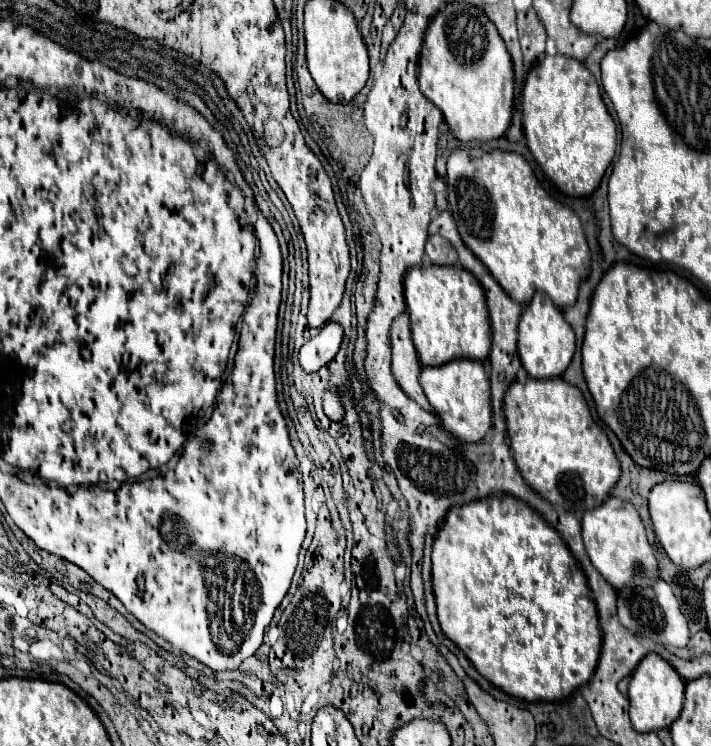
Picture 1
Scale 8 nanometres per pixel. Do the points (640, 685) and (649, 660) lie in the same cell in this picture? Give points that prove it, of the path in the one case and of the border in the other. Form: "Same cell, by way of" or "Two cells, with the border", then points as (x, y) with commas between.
Same cell, by way of (640, 673)

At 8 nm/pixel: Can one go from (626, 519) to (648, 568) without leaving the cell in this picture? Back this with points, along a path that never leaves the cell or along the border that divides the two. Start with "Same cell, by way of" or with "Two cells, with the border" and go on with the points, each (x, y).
Same cell, by way of (637, 549)

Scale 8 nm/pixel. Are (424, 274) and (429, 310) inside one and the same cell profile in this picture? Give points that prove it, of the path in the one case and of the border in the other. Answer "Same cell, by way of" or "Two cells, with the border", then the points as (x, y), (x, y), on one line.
Same cell, by way of (436, 291)

